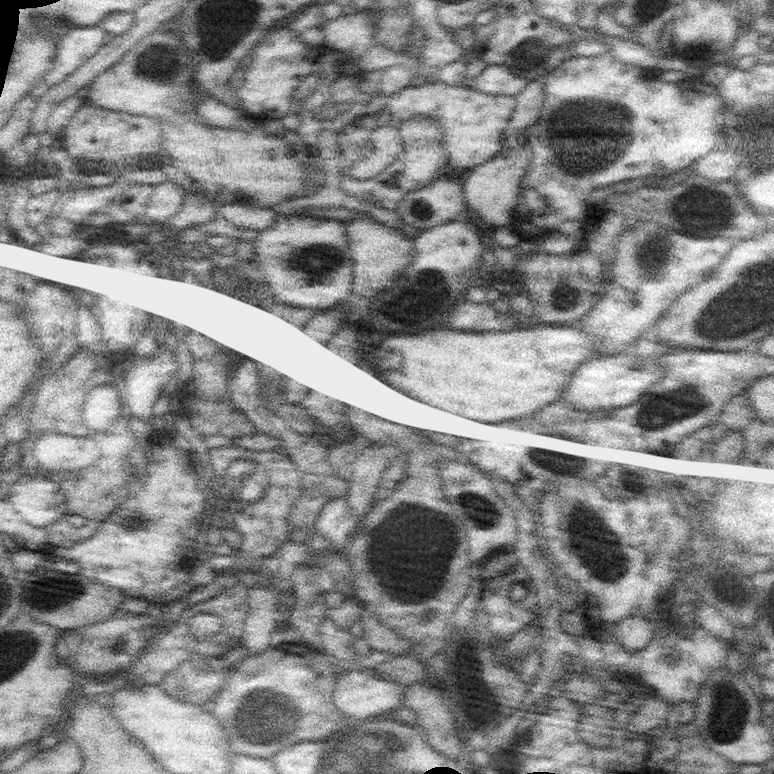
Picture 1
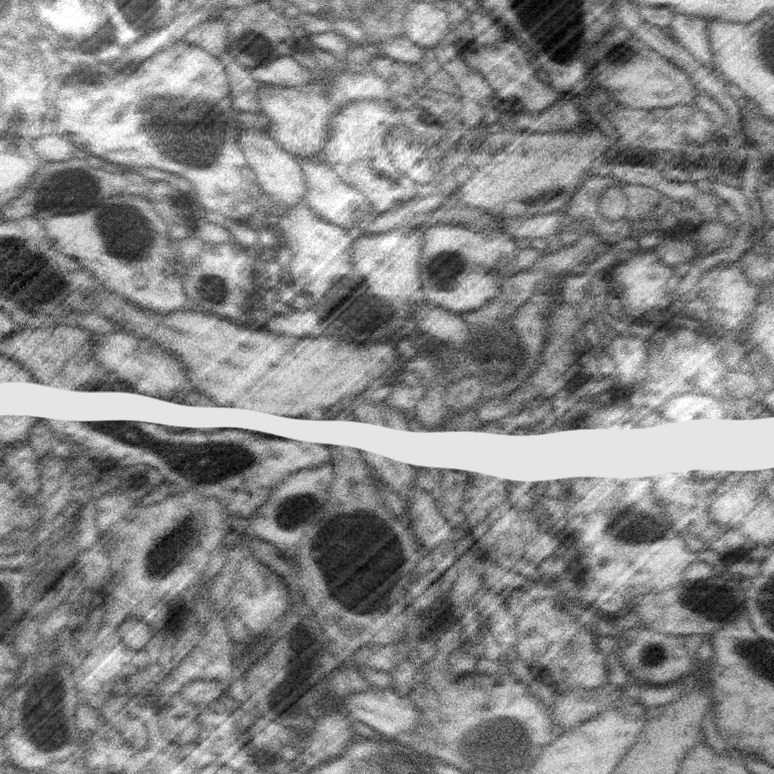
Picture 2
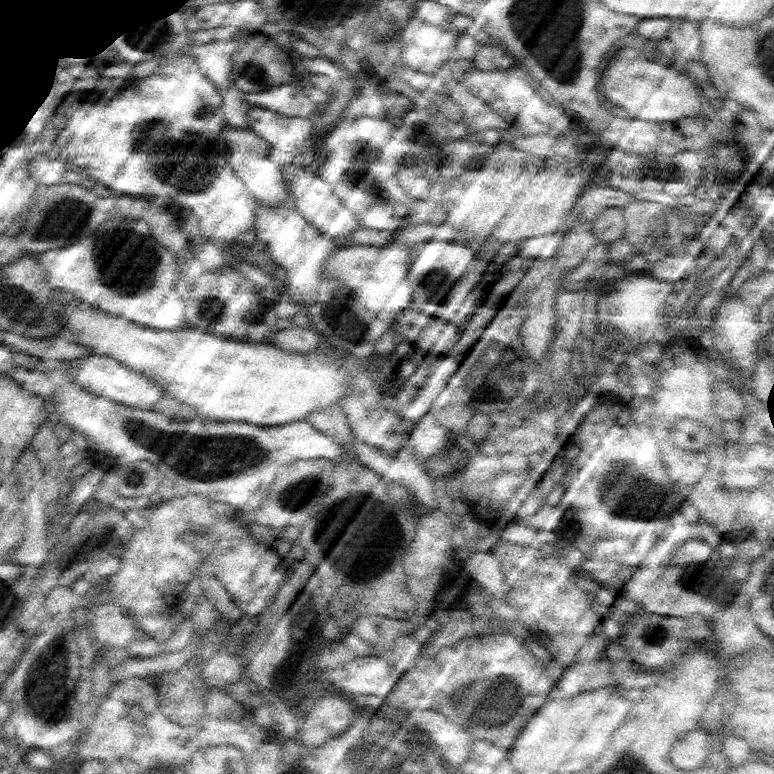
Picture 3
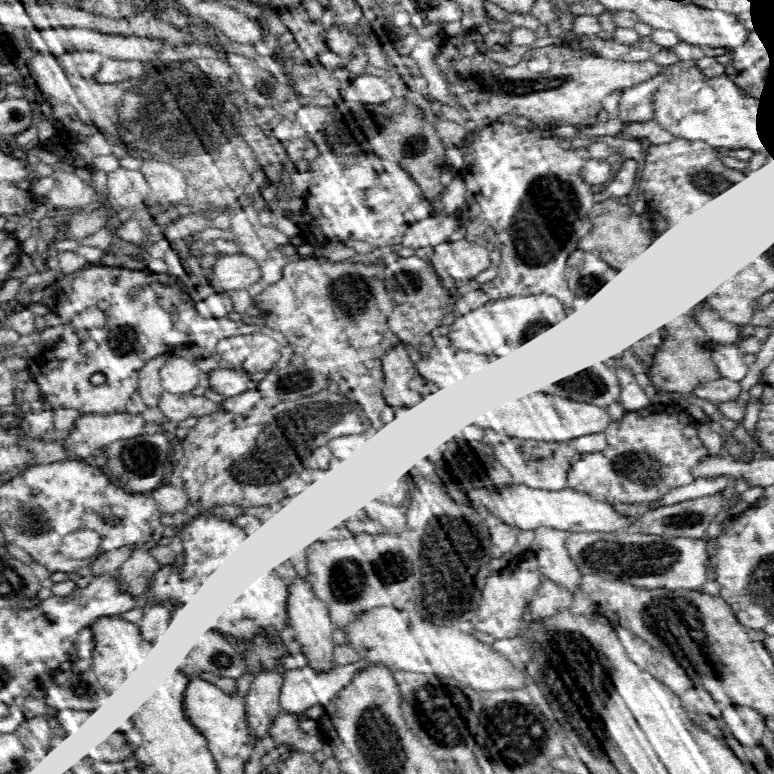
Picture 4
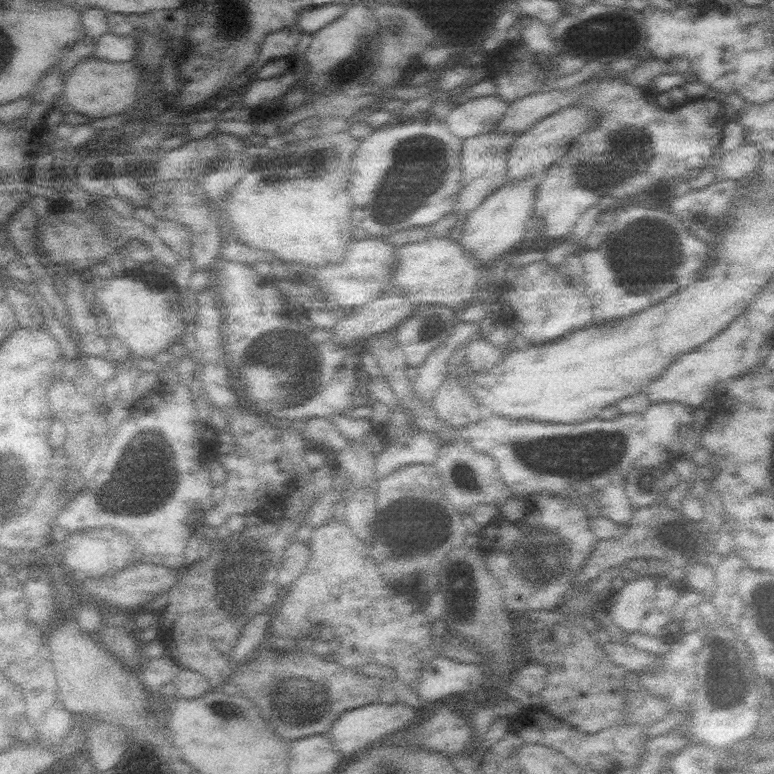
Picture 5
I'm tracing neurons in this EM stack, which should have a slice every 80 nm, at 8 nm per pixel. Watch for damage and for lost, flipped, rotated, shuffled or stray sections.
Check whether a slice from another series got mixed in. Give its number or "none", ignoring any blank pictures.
4

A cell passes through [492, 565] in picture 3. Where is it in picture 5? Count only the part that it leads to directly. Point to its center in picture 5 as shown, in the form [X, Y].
[295, 562]

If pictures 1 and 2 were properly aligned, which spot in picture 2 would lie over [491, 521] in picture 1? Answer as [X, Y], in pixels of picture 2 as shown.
[280, 525]

